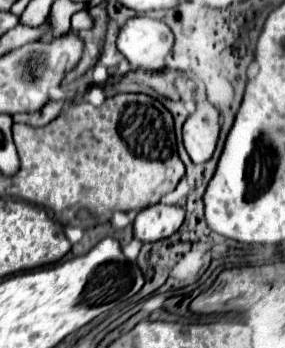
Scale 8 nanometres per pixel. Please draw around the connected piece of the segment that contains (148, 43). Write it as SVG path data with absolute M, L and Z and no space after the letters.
M134 17L118 35L118 49L130 61L132 69L160 71L166 67L166 55L170 55L174 35L170 27L160 19Z

